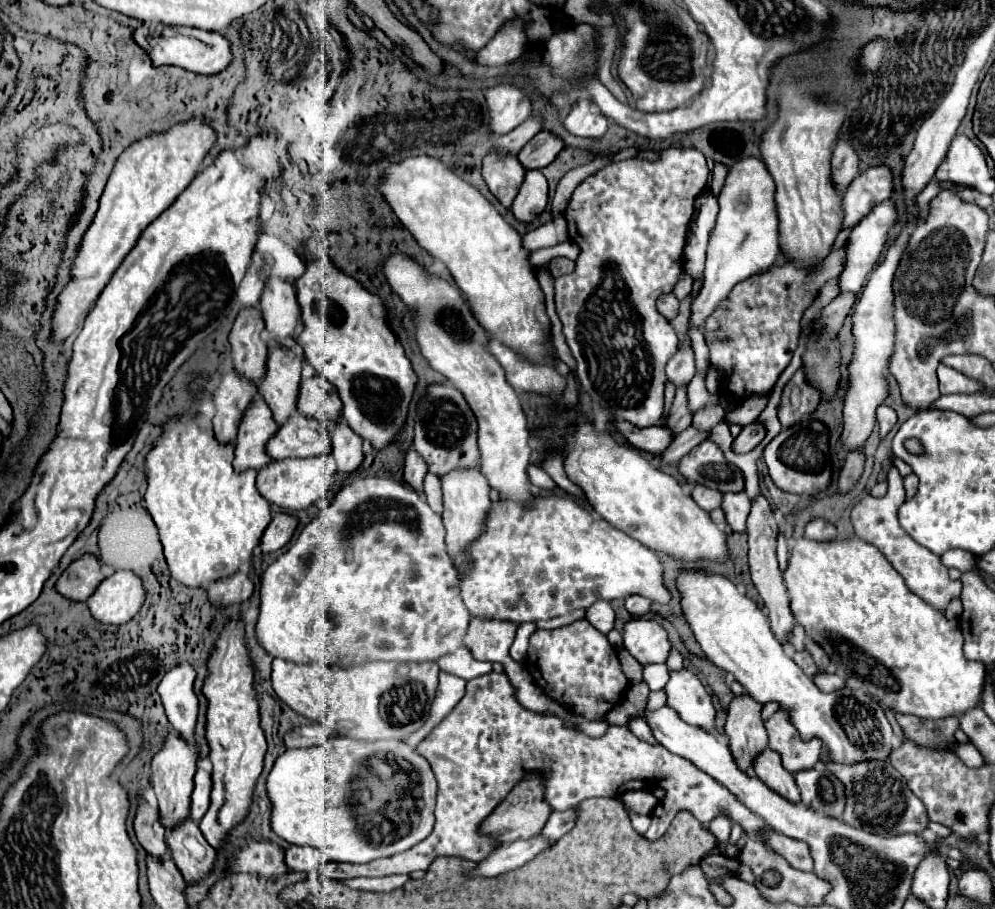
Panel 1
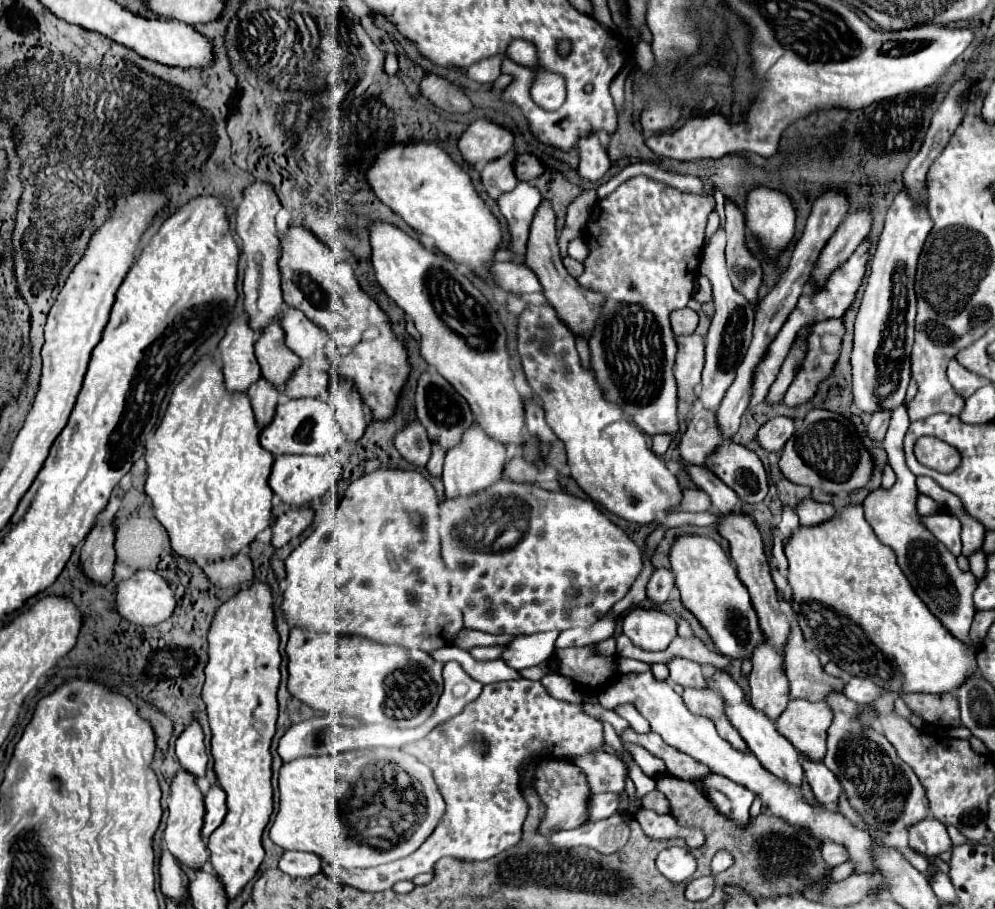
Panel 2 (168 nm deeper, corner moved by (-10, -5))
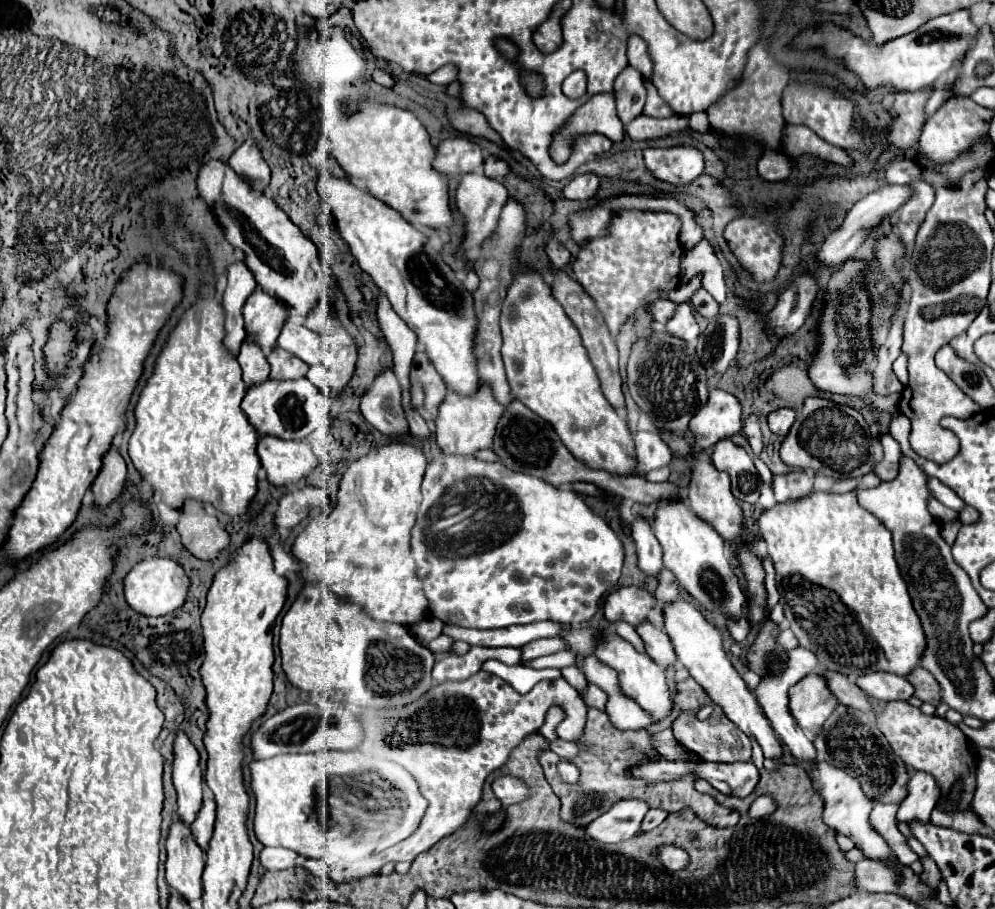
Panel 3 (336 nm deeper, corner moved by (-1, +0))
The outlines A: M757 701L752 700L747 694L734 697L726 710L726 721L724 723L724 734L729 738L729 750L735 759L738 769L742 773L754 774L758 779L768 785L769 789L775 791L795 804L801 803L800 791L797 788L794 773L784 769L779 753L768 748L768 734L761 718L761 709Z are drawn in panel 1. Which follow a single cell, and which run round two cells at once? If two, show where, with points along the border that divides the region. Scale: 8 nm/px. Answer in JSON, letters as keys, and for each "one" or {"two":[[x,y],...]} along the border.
{"A":{"two":[[767,748],[754,759],[752,763],[754,773]]}}

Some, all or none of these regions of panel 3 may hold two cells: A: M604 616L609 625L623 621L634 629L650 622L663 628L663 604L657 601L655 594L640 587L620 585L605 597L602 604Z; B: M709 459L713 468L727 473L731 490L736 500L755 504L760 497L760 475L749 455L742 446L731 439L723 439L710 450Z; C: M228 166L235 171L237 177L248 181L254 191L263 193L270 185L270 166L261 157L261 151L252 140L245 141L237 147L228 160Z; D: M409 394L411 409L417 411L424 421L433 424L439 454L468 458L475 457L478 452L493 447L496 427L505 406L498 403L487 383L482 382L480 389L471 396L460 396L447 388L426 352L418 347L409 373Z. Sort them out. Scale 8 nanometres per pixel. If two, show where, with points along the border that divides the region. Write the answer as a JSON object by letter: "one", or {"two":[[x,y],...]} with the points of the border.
{"A":"one","B":"one","C":"one","D":{"two":[[448,388],[437,408],[437,417],[433,424]]}}

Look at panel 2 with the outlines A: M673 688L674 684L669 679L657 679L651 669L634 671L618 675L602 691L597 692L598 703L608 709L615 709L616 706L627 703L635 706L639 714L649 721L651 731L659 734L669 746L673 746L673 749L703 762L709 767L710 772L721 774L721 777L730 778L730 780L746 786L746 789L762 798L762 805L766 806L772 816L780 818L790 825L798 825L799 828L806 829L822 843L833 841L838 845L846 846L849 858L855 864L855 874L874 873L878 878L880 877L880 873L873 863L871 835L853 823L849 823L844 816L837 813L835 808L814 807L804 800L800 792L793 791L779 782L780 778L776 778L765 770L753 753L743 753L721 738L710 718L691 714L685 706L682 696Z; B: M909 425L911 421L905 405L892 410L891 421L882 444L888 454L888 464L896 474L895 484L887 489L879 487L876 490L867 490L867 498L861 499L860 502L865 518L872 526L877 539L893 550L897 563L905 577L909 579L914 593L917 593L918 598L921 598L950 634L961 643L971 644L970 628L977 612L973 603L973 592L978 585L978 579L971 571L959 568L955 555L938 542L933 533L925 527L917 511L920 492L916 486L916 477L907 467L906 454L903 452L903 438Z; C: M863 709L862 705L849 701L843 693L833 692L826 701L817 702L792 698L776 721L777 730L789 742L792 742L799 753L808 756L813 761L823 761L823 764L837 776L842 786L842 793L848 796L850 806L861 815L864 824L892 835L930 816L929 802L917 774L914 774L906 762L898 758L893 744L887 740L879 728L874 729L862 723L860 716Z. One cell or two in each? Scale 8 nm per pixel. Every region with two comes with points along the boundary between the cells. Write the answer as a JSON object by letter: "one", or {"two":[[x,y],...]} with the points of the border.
{"A":"one","B":"one","C":{"two":[[826,700],[826,704],[832,710],[833,716],[827,729],[823,760]]}}

